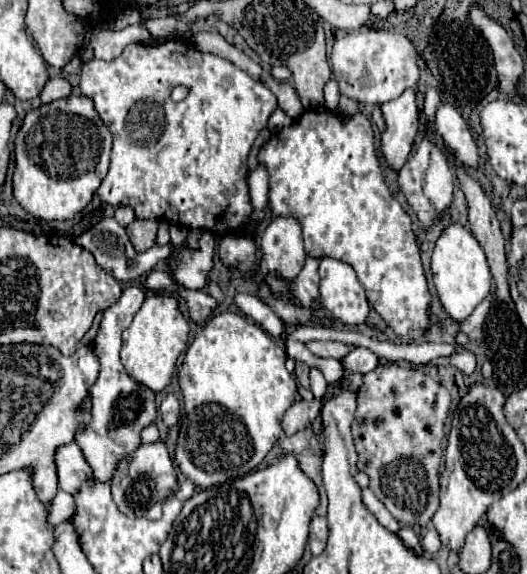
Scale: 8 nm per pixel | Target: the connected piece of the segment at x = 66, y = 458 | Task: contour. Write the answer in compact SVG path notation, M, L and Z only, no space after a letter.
M76 443L64 445L56 451L56 467L58 467L58 485L62 491L74 495L84 481L92 479L92 467L86 463L82 449Z

